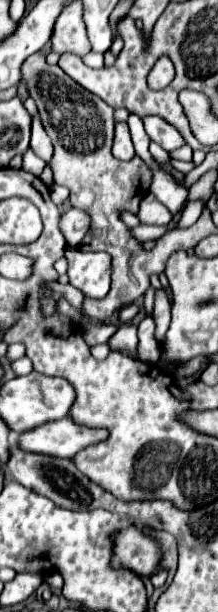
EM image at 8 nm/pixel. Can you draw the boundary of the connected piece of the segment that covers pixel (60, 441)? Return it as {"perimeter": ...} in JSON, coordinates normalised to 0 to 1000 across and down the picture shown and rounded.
{"perimeter":[[[321,681],[211,691],[211,698],[165,698],[92,711],[83,727],[110,737],[248,743],[248,747],[339,747],[376,734],[440,727],[495,714],[486,701],[422,701],[339,691]]]}

